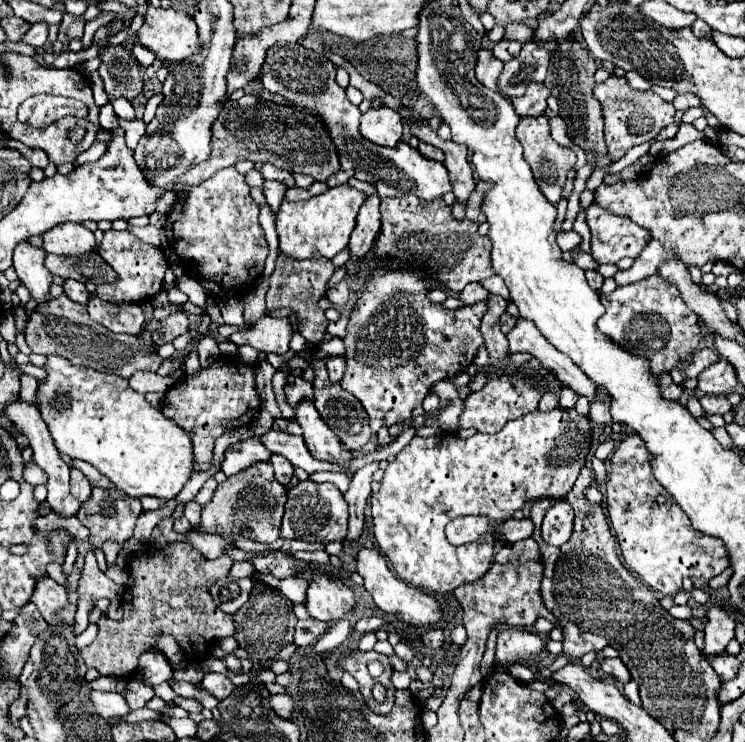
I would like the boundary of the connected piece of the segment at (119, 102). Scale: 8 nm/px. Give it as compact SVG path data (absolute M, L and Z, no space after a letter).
M125 98L116 99L112 105L113 105L116 115L119 118L122 118L125 120L134 120L135 119L134 108L131 105L131 103L129 101L127 101Z

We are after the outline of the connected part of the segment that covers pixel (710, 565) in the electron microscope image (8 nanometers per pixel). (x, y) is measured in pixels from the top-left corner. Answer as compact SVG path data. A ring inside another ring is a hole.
M637 433L621 441L611 457L605 503L623 561L629 571L661 595L679 593L683 577L691 577L697 589L709 591L709 581L729 565L727 549L719 537L699 533L691 525L687 513L655 481L647 461L645 441ZM659 495L667 497L663 505L657 503Z

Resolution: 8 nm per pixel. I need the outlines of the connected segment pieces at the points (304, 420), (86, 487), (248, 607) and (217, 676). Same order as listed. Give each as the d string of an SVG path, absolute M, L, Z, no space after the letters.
M303 401L295 409L295 417L303 429L305 445L315 459L337 463L339 467L349 465L349 461L353 459L351 451L345 449L343 443L339 441L339 437L325 425L325 421L319 417L319 413L311 401Z
M79 471L71 473L71 493L73 493L81 503L85 503L87 497L91 495L91 485L89 485L87 477L85 477L83 473L79 473Z
M255 581L249 601L233 615L233 619L237 627L235 639L239 641L239 647L247 653L249 659L273 659L285 645L293 643L297 623L297 617L293 615L293 603L281 591L269 585L261 585Z
M207 673L207 675L203 677L201 687L203 687L205 691L209 691L211 695L219 697L219 699L229 697L229 695L233 693L233 689L235 689L235 685L233 685L225 675L221 675L221 673Z

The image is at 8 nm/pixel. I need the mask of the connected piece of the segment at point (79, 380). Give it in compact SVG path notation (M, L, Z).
M47 357L45 371L49 377L37 389L37 407L51 431L59 453L91 463L129 497L151 495L169 501L181 493L193 475L195 459L191 437L175 421L169 421L159 409L151 407L145 395L133 391L121 377L95 373L83 367L71 367L71 363L63 361L63 357Z

